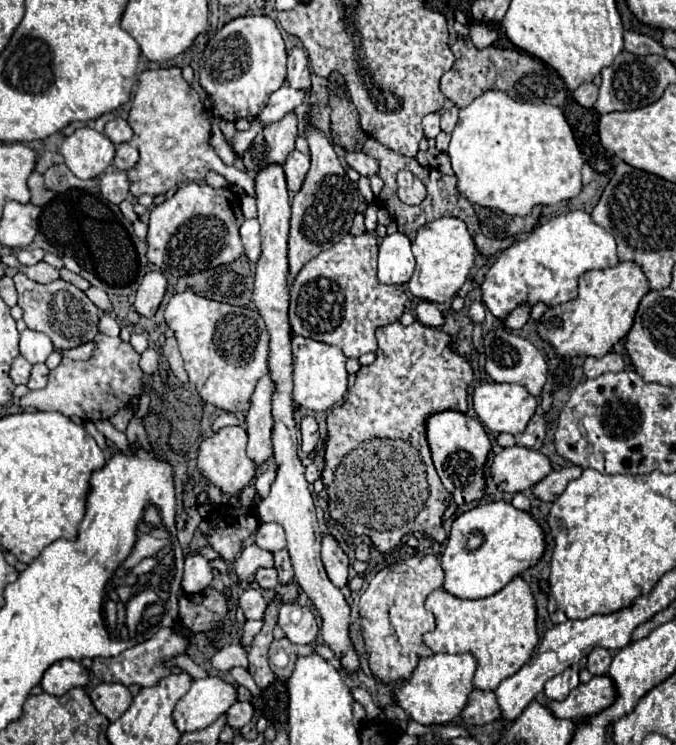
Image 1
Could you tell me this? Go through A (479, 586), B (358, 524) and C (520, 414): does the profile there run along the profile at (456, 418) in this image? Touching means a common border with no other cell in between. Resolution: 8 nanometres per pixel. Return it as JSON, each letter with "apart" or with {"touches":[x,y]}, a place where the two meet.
{"A":{"touches":[475,503]},"B":{"touches":[429,448]},"C":{"touches":[483,424]}}

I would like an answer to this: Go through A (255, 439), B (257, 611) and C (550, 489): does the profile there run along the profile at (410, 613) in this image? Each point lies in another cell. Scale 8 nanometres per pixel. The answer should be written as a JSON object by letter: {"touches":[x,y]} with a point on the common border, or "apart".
{"A":"apart","B":"apart","C":"apart"}

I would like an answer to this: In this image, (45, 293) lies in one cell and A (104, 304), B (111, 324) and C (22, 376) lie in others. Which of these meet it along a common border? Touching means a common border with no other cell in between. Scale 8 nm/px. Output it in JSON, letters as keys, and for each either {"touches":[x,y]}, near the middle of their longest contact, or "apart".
{"A":{"touches":[92,301]},"B":{"touches":[98,323]},"C":"apart"}

